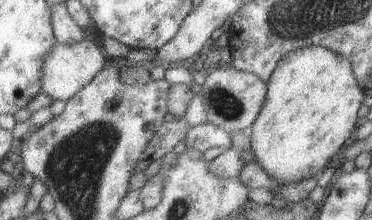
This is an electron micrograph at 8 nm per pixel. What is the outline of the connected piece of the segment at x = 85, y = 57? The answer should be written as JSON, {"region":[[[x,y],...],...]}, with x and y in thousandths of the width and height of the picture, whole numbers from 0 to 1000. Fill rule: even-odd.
{"region":[[[239,164],[215,191],[199,200],[169,200],[153,191],[148,218],[121,255],[121,300],[116,300],[116,364],[110,364],[110,418],[132,436],[137,455],[164,455],[180,464],[212,427],[228,391],[237,391],[255,345],[282,309],[282,291],[293,273],[266,191],[266,168]]]}

